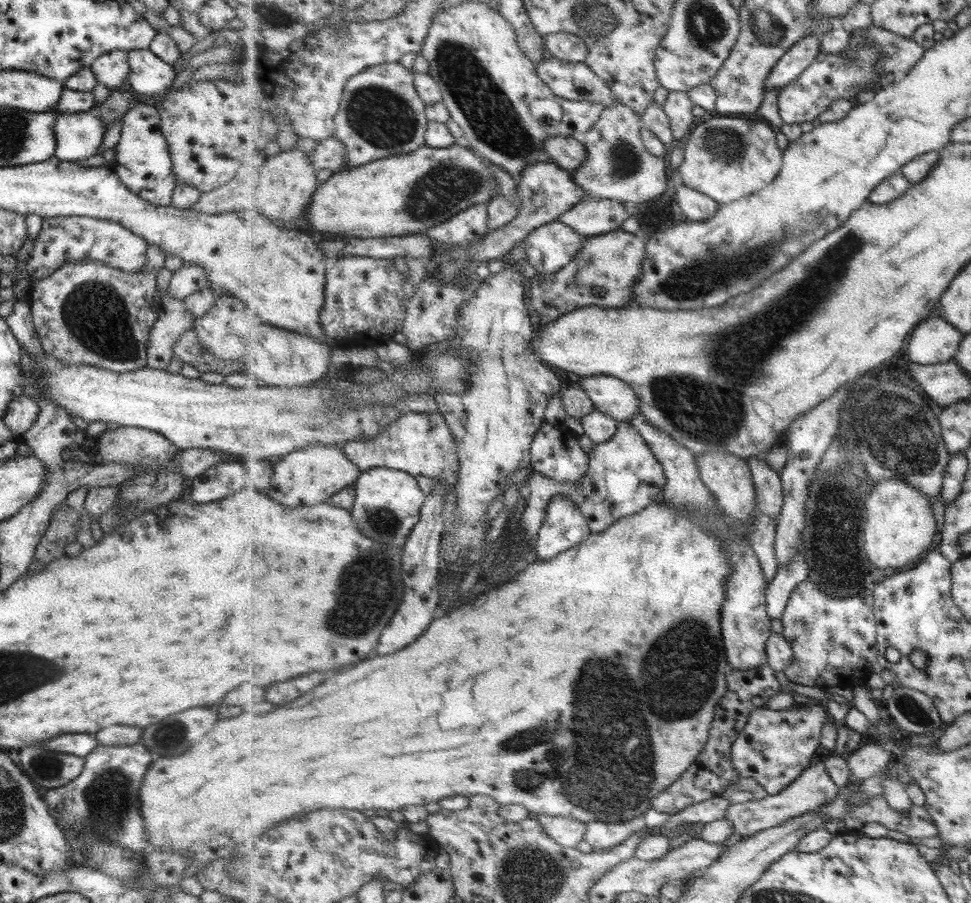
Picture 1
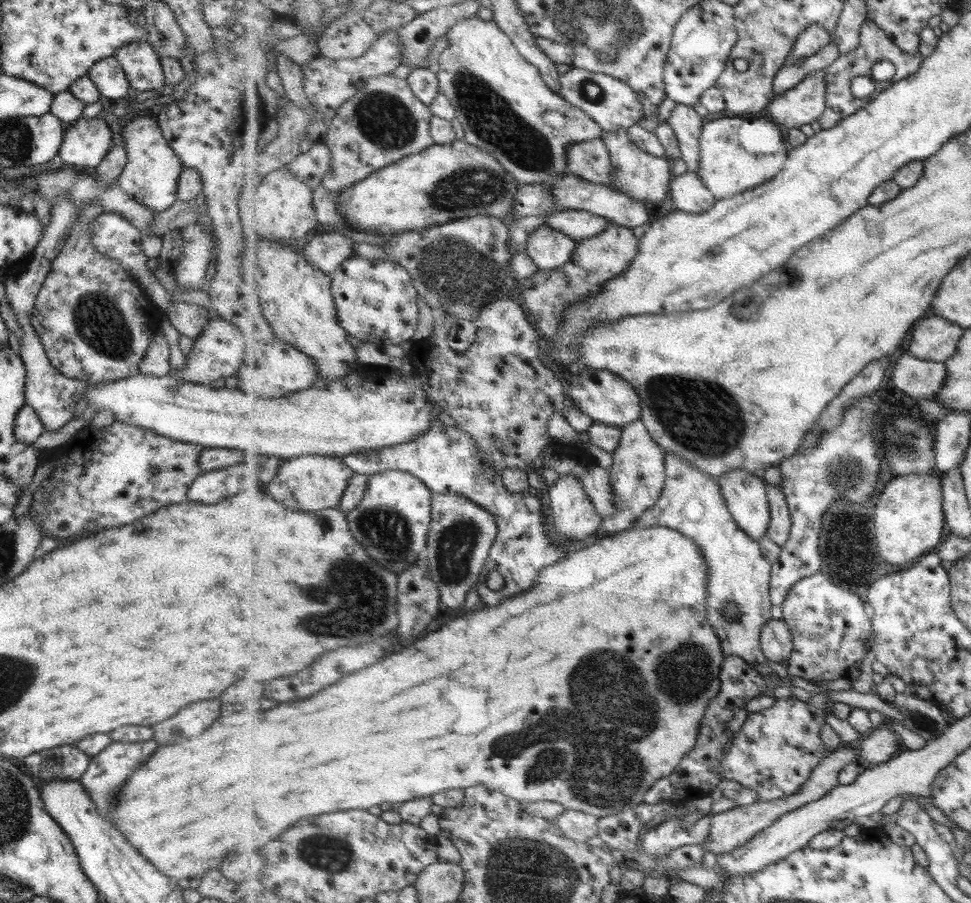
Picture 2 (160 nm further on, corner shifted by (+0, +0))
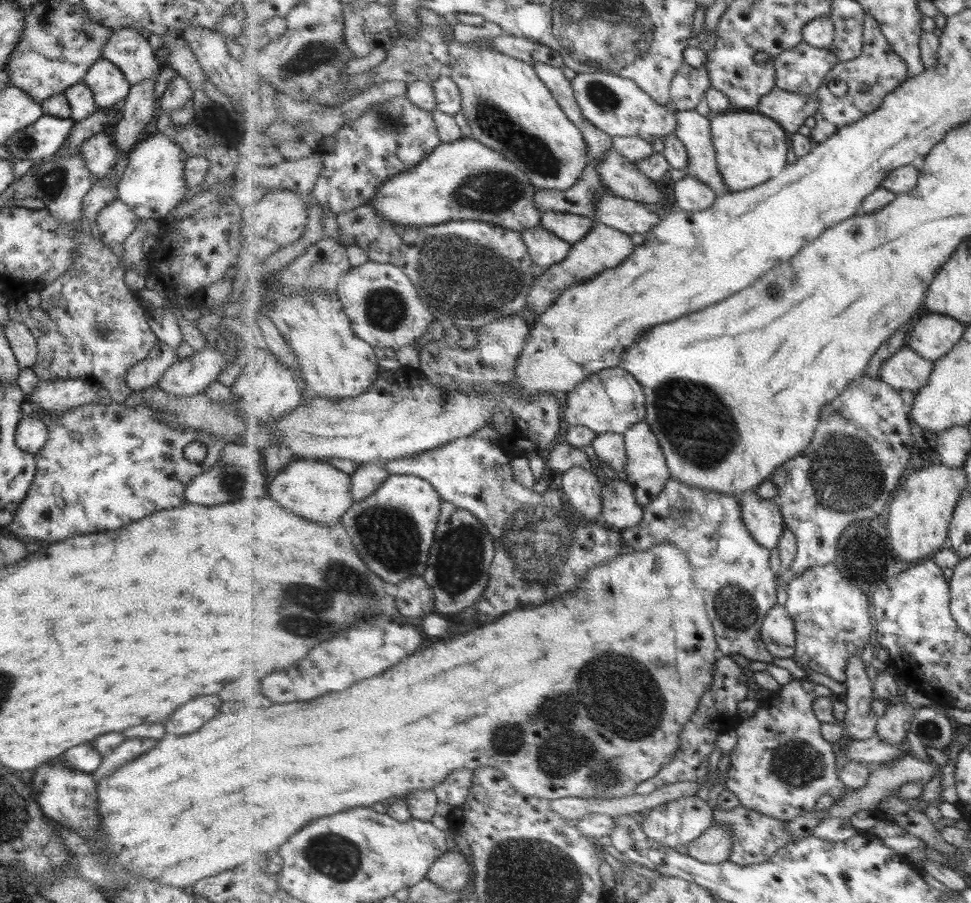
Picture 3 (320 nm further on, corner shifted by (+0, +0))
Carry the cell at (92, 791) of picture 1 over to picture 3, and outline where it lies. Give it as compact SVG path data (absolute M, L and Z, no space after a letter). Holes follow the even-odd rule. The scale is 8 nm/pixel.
M124 738L123 742L115 750L102 757L97 770L91 772L94 781L97 782L100 778L105 777L109 771L121 766L123 762L129 762L137 758L145 750L153 748L153 746L155 746L155 740L149 740L149 738Z

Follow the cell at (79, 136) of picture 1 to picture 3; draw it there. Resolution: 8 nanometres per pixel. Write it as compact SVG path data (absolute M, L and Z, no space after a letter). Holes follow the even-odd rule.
M107 131L86 138L78 146L75 155L82 156L87 170L97 179L106 176L118 158L118 152Z

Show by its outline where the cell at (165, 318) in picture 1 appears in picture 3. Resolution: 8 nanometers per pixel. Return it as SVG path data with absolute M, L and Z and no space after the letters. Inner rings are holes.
M157 340L148 355L125 372L124 381L127 388L132 391L154 388L165 369L178 359L168 344Z

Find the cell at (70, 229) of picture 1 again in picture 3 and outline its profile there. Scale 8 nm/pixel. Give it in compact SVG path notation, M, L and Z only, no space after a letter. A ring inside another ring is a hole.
M113 199L97 213L94 231L103 244L121 243L135 228L138 218L124 202Z

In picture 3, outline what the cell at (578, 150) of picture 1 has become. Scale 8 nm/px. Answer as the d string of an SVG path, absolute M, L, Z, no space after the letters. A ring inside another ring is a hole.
M614 147L598 162L598 173L608 190L621 198L648 206L668 204L667 197L661 193L655 181Z

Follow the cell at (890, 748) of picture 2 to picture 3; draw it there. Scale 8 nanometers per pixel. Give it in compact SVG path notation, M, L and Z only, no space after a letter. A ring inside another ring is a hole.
M905 702L889 705L886 707L886 713L878 717L876 735L892 745L905 744L916 711L917 709L909 707Z

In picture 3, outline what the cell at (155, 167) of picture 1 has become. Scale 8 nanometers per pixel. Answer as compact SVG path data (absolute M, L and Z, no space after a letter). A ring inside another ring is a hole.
M157 131L133 147L131 153L127 154L127 165L116 185L116 199L129 206L129 210L138 219L164 218L165 214L172 211L187 192L184 164L188 156L175 141Z

